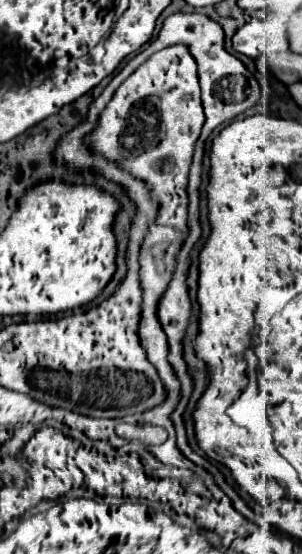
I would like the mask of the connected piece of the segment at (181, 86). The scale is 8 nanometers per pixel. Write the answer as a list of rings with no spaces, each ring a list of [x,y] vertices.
[[[172,45],[164,51],[158,51],[152,55],[136,73],[132,73],[114,93],[108,107],[102,111],[98,127],[88,135],[88,143],[94,151],[100,151],[108,155],[108,159],[116,159],[124,169],[138,175],[148,183],[152,189],[156,201],[160,203],[160,215],[156,223],[148,229],[148,235],[142,245],[140,263],[142,263],[142,289],[144,289],[144,313],[142,313],[142,343],[148,353],[148,359],[154,363],[168,395],[162,403],[162,407],[152,409],[153,419],[158,415],[164,415],[164,425],[168,431],[166,439],[166,463],[198,471],[204,477],[206,485],[206,497],[208,497],[208,525],[214,527],[218,535],[222,535],[220,513],[232,511],[230,499],[222,493],[222,489],[214,483],[214,477],[206,473],[204,469],[196,467],[192,461],[188,461],[180,449],[176,447],[176,431],[170,423],[170,413],[174,411],[178,399],[180,399],[180,381],[174,375],[166,355],[168,355],[168,341],[158,321],[158,303],[160,295],[164,295],[168,283],[172,281],[172,275],[176,271],[176,255],[180,247],[184,245],[184,239],[188,235],[188,167],[192,165],[192,155],[196,141],[200,137],[202,125],[204,125],[204,109],[200,99],[200,85],[198,85],[198,65],[188,47],[184,45]]]

